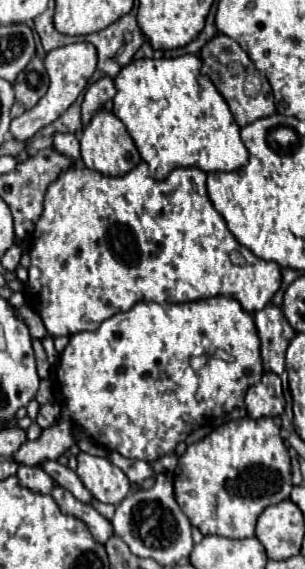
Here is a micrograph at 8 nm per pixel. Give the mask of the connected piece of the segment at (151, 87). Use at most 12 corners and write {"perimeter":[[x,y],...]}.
{"perimeter":[[197,55],[133,59],[113,115],[155,181],[235,171],[239,125]]}

